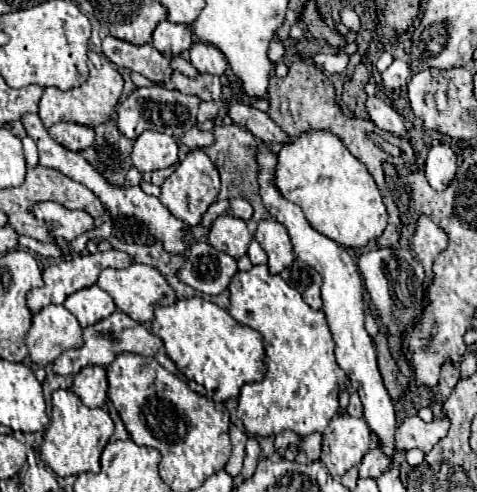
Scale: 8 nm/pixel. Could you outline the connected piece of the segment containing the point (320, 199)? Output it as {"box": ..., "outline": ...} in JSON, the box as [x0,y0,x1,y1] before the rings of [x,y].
{"box":[274,130,388,248],"outline":[[[328,130],[302,132],[298,138],[290,138],[286,144],[282,144],[276,158],[278,158],[274,170],[276,188],[286,200],[298,204],[304,210],[304,216],[308,218],[312,228],[348,248],[364,248],[370,240],[376,240],[384,232],[388,214],[386,206],[382,204],[380,190],[374,178],[368,174],[366,166],[348,152],[344,142],[336,134]]]}

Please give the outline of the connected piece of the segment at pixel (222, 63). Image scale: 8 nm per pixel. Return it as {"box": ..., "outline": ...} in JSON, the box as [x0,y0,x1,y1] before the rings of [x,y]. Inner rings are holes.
{"box":[190,42,228,76],"outline":[[[194,42],[190,52],[190,62],[192,66],[200,72],[200,74],[214,74],[214,76],[222,76],[228,68],[228,62],[224,58],[224,54],[206,42]]]}

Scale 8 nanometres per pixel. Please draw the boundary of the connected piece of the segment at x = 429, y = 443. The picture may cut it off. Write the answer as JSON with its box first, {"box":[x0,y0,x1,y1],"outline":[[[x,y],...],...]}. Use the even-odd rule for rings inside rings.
{"box":[394,414,450,452],"outline":[[[416,414],[402,420],[394,432],[394,450],[406,452],[410,448],[418,448],[422,452],[430,452],[438,440],[446,436],[450,428],[448,418],[438,418],[432,422],[424,422]]]}

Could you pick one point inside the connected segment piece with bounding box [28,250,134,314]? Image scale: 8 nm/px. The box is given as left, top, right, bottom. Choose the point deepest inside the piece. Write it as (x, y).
(61, 280)

